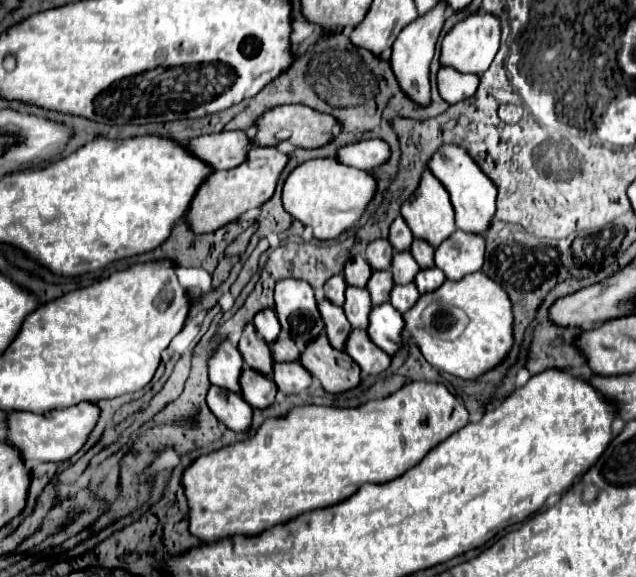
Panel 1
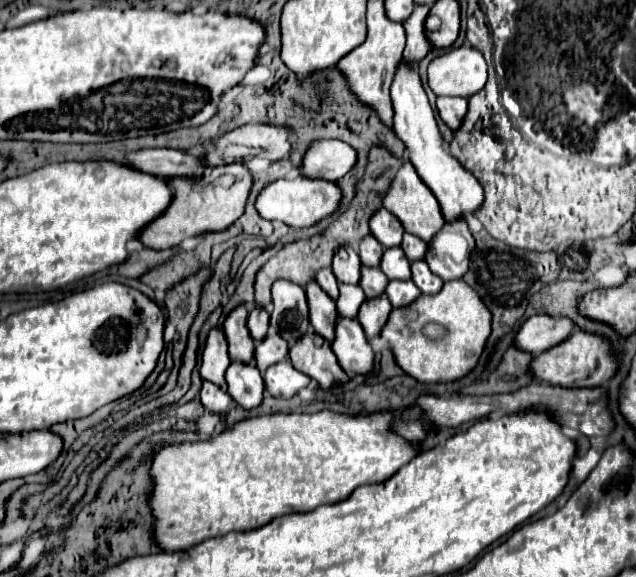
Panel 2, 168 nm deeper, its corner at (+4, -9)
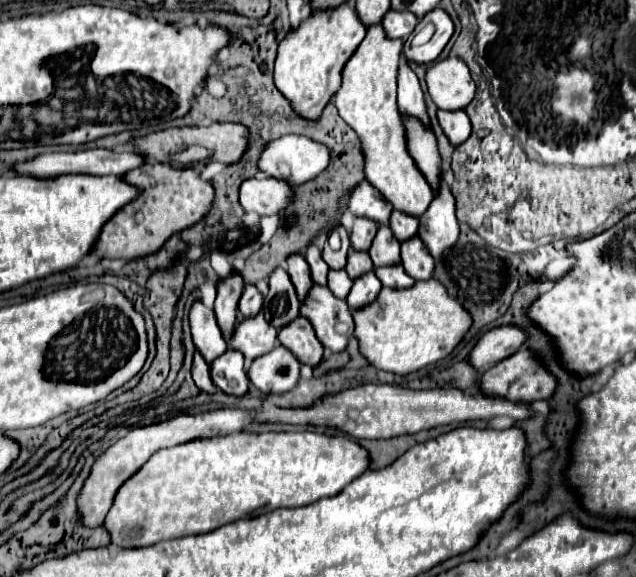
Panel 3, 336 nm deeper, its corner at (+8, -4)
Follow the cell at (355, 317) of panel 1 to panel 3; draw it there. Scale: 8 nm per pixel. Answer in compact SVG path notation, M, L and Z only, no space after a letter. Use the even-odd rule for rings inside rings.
M330 271L328 275L328 287L332 289L332 293L338 297L338 299L346 299L350 289L352 289L352 279L348 277L346 271Z

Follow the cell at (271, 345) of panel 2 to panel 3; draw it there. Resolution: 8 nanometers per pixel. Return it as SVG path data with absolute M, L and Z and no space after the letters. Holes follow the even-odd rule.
M262 313L238 321L230 345L244 353L246 363L250 365L260 355L272 351L278 343L278 331L264 319Z

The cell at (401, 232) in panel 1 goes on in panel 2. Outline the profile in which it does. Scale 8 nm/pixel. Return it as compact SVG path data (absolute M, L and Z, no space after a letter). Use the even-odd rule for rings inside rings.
M380 208L370 218L370 232L384 248L392 248L392 246L400 246L404 228L392 212L388 212L386 208Z

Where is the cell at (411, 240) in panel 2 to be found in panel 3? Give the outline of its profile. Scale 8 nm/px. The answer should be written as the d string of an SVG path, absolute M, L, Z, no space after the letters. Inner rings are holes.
M394 211L392 213L392 219L390 219L390 229L394 231L394 235L396 235L398 241L406 241L406 239L416 237L418 223L420 221L416 217L406 215L406 213L400 213L400 211Z

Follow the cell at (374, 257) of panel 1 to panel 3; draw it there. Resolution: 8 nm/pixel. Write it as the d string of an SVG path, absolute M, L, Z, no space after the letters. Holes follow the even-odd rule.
M358 217L354 221L354 229L352 229L352 235L350 235L350 241L352 241L352 247L356 251L368 251L368 247L372 245L374 241L374 235L378 231L378 225L370 219L364 219L364 217Z

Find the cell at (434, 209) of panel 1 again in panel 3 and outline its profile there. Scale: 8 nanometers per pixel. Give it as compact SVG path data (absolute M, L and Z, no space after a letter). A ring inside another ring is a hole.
M380 23L376 27L368 27L358 51L344 65L342 85L334 95L334 105L338 107L340 117L358 133L362 141L362 151L366 157L364 173L368 183L372 183L372 187L376 187L396 211L420 217L428 209L428 203L432 203L434 193L408 155L406 133L396 111L396 75L402 47L404 41L388 39Z

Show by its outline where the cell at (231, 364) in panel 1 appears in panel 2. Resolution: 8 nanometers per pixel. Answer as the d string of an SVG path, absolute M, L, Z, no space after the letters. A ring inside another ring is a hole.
M216 326L208 332L206 348L204 348L204 354L202 354L200 374L202 374L202 378L224 388L224 372L226 372L228 364L230 364L230 356L228 356L226 338L224 338L222 328Z

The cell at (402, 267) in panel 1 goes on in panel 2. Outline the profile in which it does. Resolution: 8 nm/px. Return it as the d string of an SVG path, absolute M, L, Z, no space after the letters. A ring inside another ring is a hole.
M400 246L384 250L380 268L388 280L408 280L410 278L410 262L404 256L404 250Z

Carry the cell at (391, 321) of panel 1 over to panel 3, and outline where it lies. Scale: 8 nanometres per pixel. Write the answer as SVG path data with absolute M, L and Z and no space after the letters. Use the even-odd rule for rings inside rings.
M368 273L368 275L362 275L360 279L354 281L354 287L352 287L352 293L348 295L346 303L350 305L352 311L358 311L370 303L374 303L374 299L378 299L378 293L382 289L382 283L376 279L374 273Z

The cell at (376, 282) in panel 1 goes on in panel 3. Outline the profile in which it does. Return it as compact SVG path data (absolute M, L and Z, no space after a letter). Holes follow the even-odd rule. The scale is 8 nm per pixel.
M350 251L348 265L346 265L346 273L352 279L358 279L360 275L366 275L368 271L374 271L374 263L372 263L370 255L364 253L364 251Z

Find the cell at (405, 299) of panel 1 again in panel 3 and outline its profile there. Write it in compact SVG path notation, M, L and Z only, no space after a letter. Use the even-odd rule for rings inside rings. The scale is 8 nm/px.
M402 265L378 267L374 273L382 281L382 285L390 287L390 289L408 289L408 287L414 285L414 279L406 275L406 271L404 271Z

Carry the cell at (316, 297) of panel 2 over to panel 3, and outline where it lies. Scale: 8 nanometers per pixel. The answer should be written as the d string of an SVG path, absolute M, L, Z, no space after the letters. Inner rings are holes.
M298 253L290 255L288 257L288 273L290 273L290 279L296 287L296 293L298 293L298 299L300 303L304 303L304 299L308 297L308 291L312 289L312 277L310 277L310 267L306 263L306 259Z

